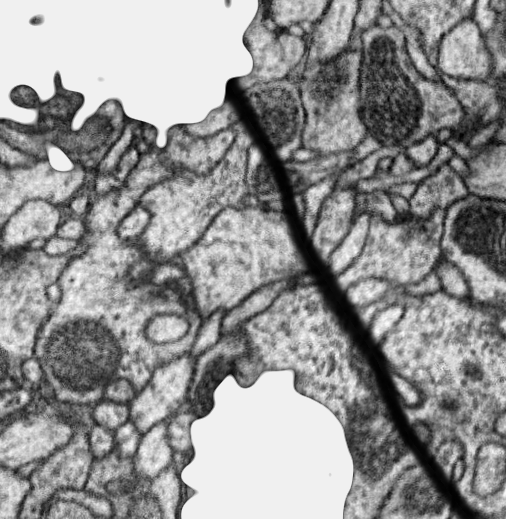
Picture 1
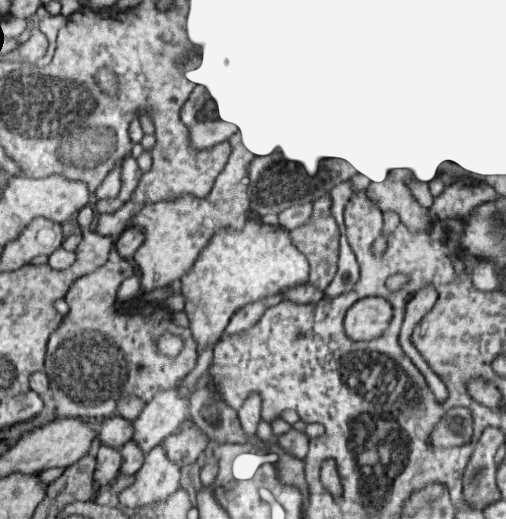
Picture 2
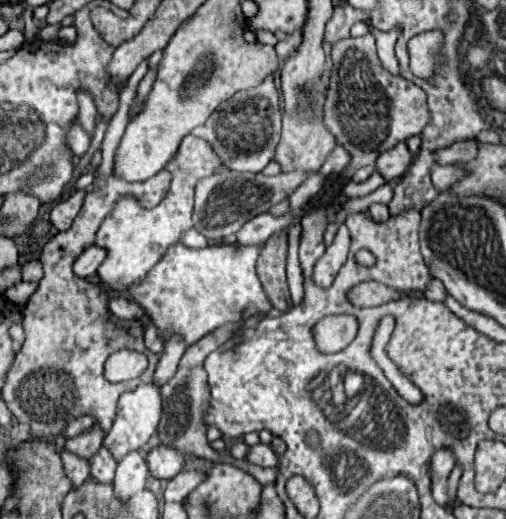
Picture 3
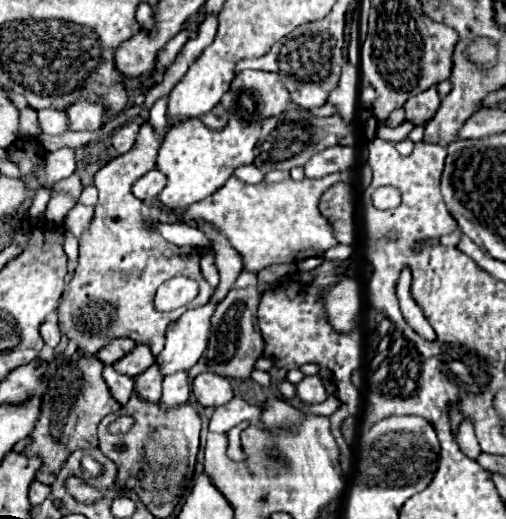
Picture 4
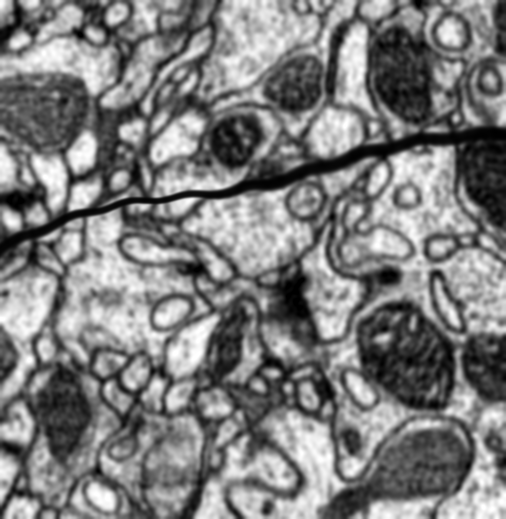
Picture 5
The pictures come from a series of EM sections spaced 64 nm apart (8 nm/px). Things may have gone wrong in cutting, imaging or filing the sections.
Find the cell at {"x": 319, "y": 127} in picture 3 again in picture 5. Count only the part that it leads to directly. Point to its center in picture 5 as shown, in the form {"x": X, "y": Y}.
{"x": 334, "y": 137}

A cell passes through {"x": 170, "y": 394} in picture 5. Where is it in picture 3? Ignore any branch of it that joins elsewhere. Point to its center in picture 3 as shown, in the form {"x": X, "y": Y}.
{"x": 131, "y": 475}

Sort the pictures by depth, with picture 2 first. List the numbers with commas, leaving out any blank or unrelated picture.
2, 1, 3, 4, 5

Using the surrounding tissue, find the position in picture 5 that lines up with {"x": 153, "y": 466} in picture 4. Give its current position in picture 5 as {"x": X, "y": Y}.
{"x": 158, "y": 488}

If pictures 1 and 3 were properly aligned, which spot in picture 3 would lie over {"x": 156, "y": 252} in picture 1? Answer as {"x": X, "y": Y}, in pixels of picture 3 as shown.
{"x": 109, "y": 293}

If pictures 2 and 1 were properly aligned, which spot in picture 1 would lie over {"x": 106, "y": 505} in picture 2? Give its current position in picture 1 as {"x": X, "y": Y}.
{"x": 94, "y": 494}

